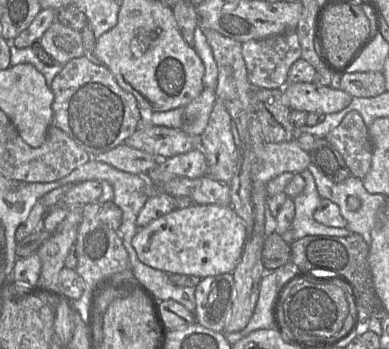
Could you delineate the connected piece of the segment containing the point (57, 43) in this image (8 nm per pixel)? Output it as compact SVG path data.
M57 19L45 31L39 42L43 49L62 65L71 59L84 56L81 32L62 25Z

